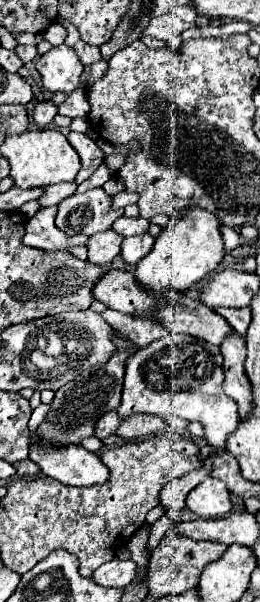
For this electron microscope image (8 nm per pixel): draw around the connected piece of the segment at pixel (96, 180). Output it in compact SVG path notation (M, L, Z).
M101 163L101 165L99 165L99 169L91 175L91 179L83 181L83 183L77 187L77 193L87 191L87 189L91 189L91 187L103 187L103 185L111 179L111 175L113 175L113 171L111 171L105 163Z

